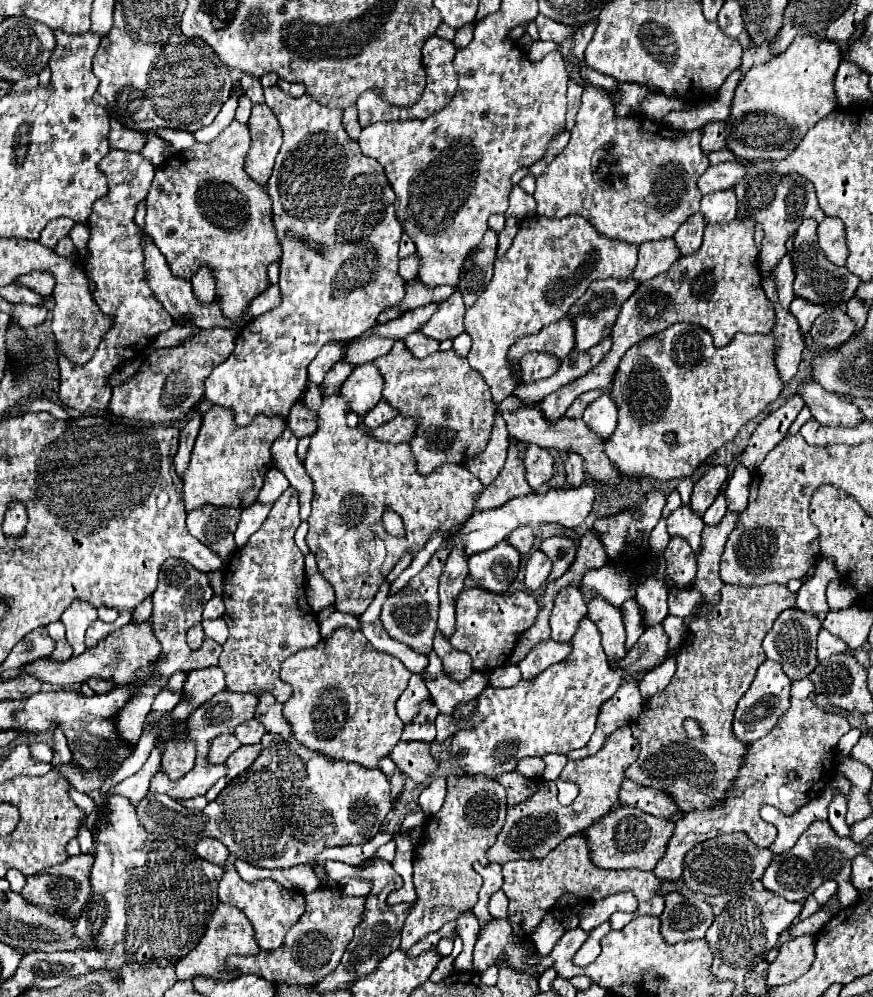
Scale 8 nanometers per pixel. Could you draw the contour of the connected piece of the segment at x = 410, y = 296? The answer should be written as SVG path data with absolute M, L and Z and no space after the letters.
M419 278L407 282L405 286L405 298L396 306L383 311L377 318L376 324L386 323L400 317L409 310L415 310L419 306L431 304L431 302L443 302L453 294L453 286L439 286L435 290L425 288Z

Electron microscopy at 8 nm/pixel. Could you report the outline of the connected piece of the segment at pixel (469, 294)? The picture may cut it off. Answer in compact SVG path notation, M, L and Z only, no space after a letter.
M487 230L481 244L475 246L467 254L465 264L461 268L459 284L457 284L457 290L463 294L463 301L467 308L471 308L475 304L475 300L481 296L481 292L483 292L483 288L473 288L473 284L487 288L487 284L489 284L489 280L493 276L496 252L497 234L493 230Z

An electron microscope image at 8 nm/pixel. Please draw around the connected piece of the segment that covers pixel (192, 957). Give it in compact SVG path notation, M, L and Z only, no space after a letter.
M219 904L211 922L205 928L205 934L197 942L197 946L175 964L177 978L179 980L193 980L197 974L201 974L201 976L209 976L209 978L215 978L215 980L233 980L235 974L223 970L225 958L231 956L231 954L249 956L249 954L255 954L255 952L259 952L259 946L253 938L251 922L245 918L245 914L239 908L233 908L229 904Z

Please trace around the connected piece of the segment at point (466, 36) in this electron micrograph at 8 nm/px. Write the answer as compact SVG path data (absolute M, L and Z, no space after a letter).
M467 24L463 26L461 30L457 30L457 36L455 36L455 46L461 48L461 46L467 46L471 42L471 36L473 36L474 24Z

